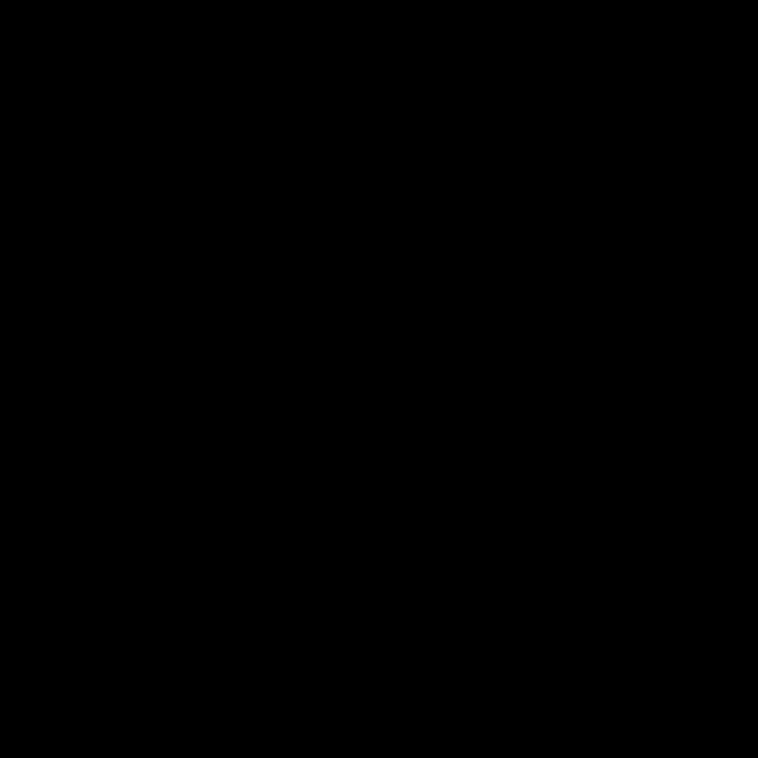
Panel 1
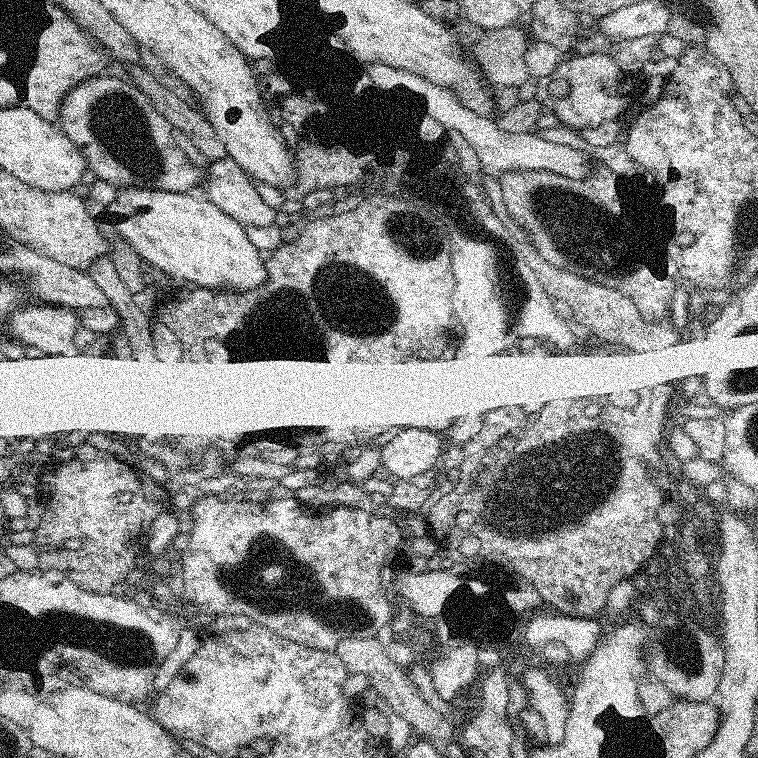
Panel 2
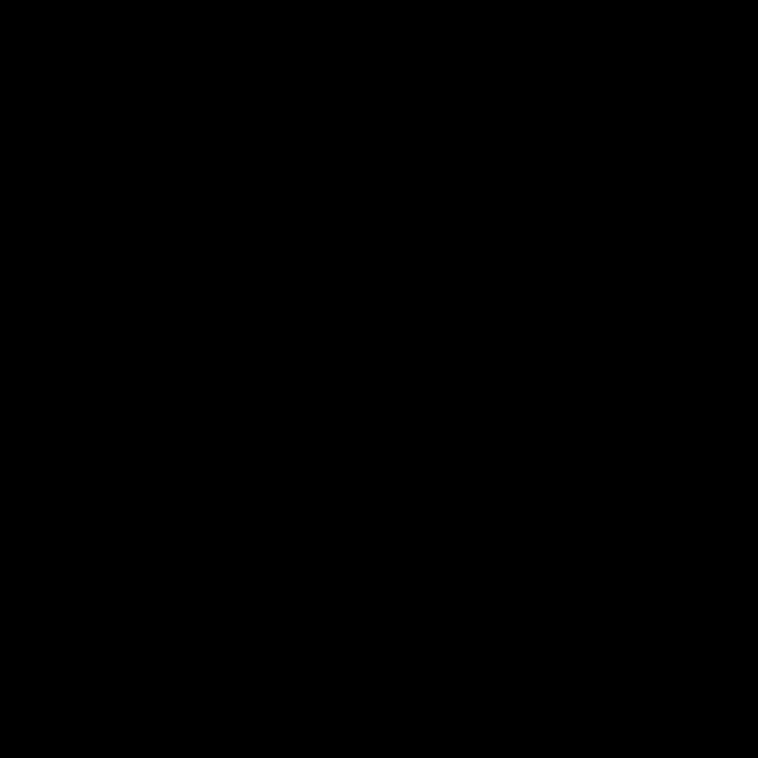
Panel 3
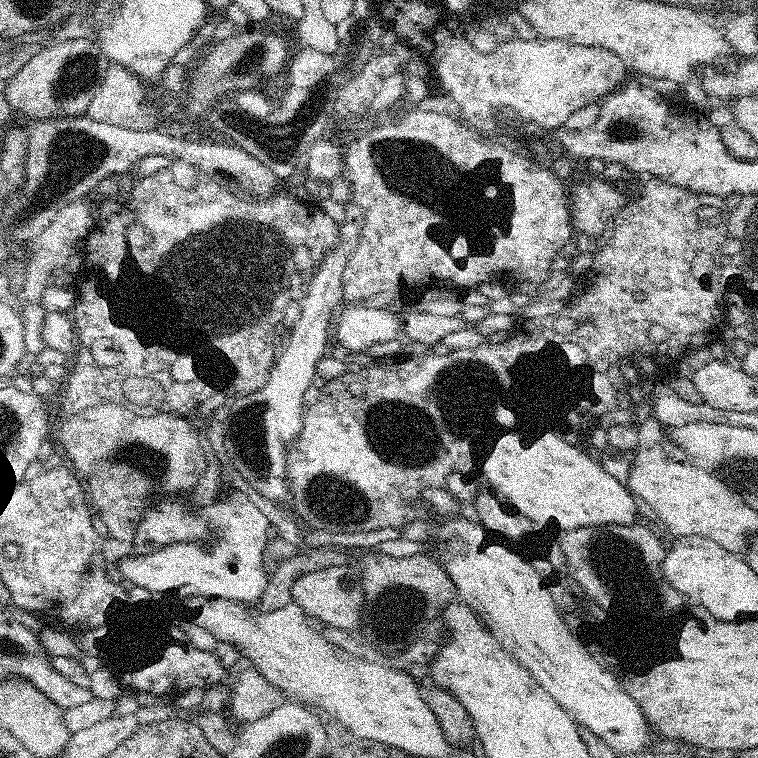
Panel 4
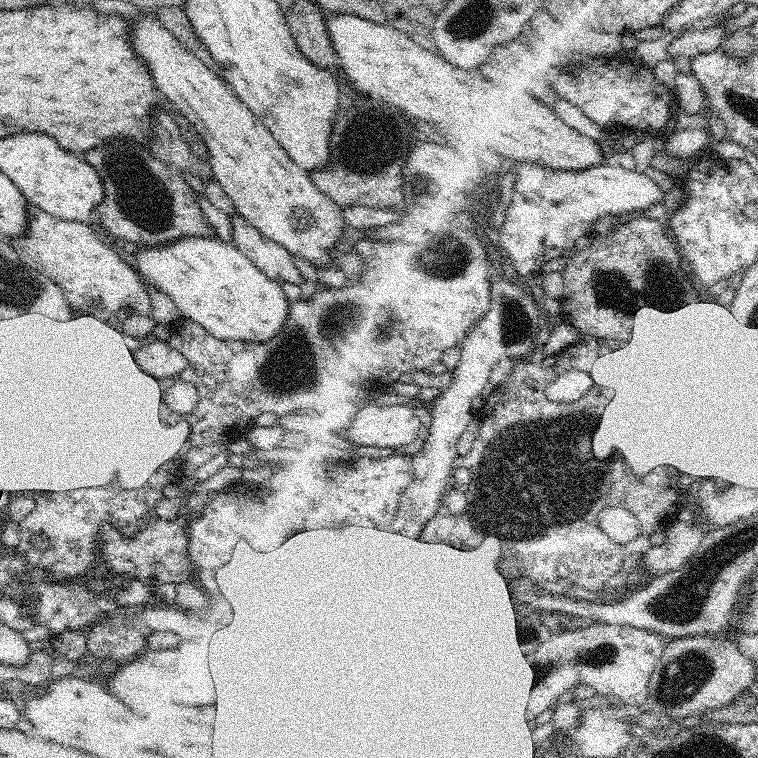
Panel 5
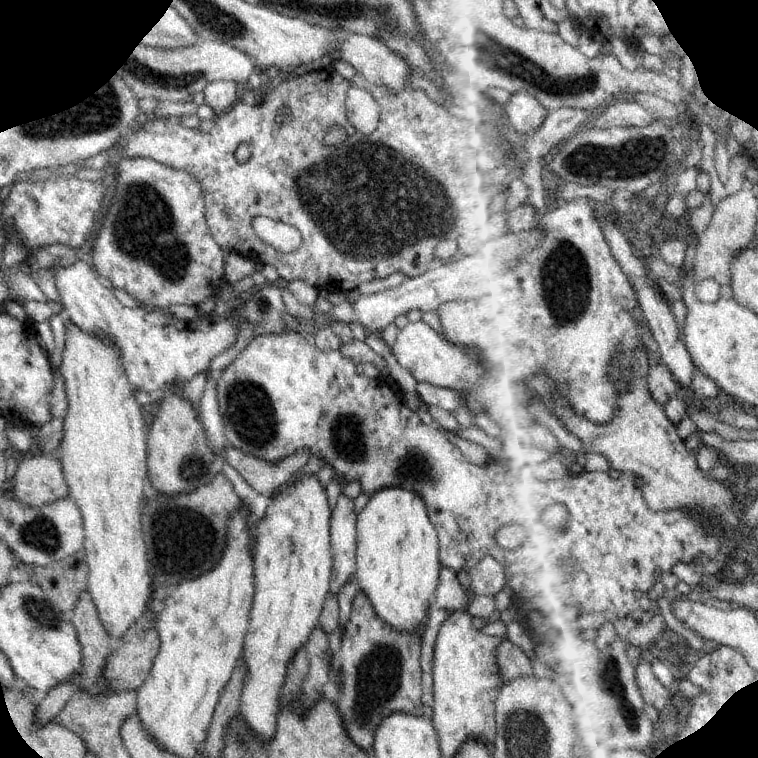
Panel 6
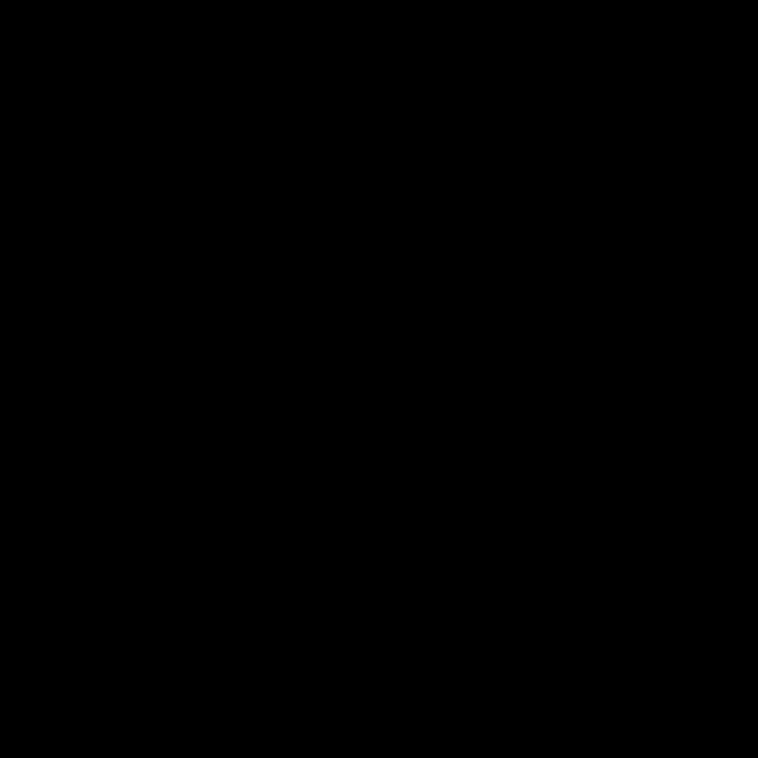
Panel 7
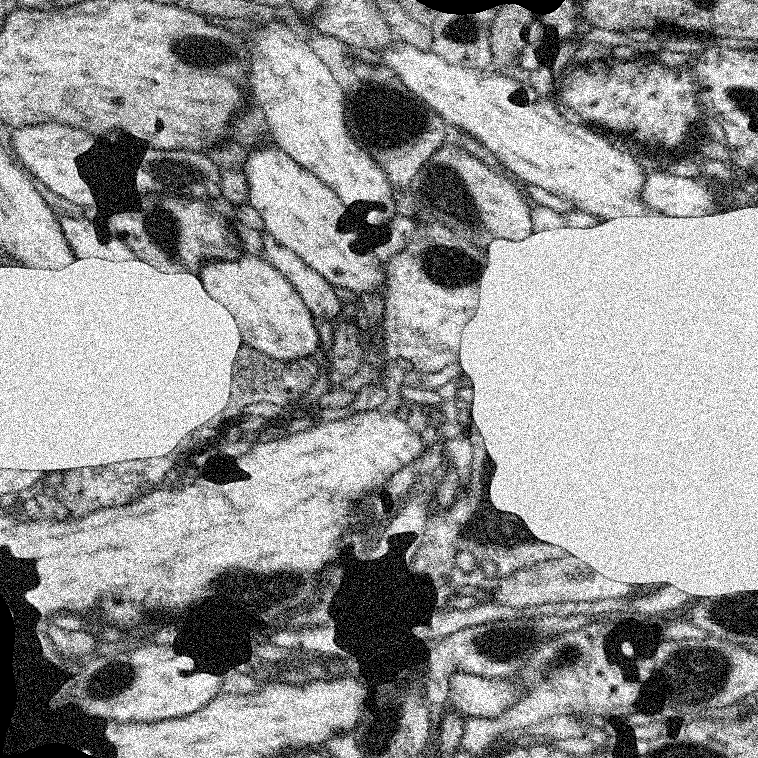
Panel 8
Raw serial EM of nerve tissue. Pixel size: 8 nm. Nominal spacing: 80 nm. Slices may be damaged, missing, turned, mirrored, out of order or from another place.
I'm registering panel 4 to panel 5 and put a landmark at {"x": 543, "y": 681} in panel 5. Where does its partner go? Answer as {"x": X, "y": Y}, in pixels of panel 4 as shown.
{"x": 210, "y": 75}

